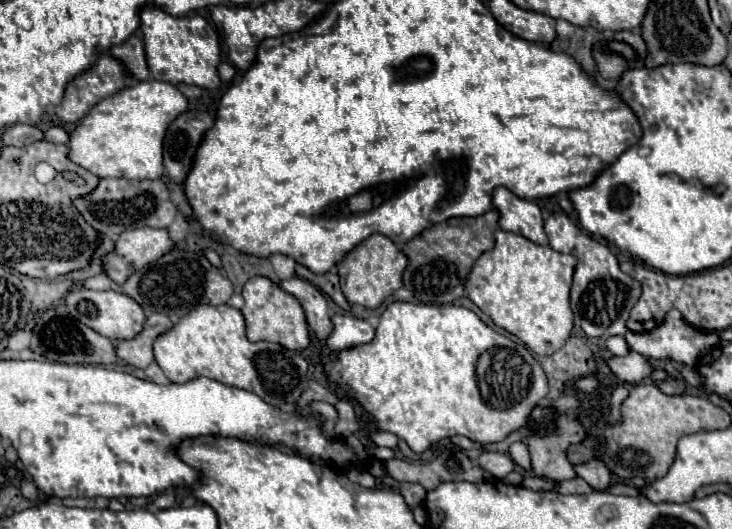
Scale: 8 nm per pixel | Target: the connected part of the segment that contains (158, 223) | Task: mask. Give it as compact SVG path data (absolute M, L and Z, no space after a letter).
M103 178L89 196L75 200L75 206L95 230L111 238L119 236L127 228L139 228L139 226L169 228L177 214L177 208L171 204L169 190L163 180Z

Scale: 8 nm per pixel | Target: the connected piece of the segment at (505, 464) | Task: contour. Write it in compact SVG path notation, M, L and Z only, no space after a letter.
M483 452L477 460L477 464L489 472L495 478L505 478L513 470L513 460L509 454L499 454L499 452Z

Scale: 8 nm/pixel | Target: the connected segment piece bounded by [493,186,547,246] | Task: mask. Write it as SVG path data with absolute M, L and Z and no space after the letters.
M499 186L493 194L493 206L501 212L499 226L503 230L521 234L541 246L547 244L547 236L543 232L543 216L535 202L523 200L505 186Z

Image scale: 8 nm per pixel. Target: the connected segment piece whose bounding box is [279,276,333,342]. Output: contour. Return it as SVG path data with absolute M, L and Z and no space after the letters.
M293 276L289 280L281 280L279 286L299 300L299 304L305 310L307 324L309 324L311 332L321 342L325 342L327 336L333 332L333 324L331 324L331 318L329 318L329 308L327 308L325 296L311 282L303 280L299 276Z

